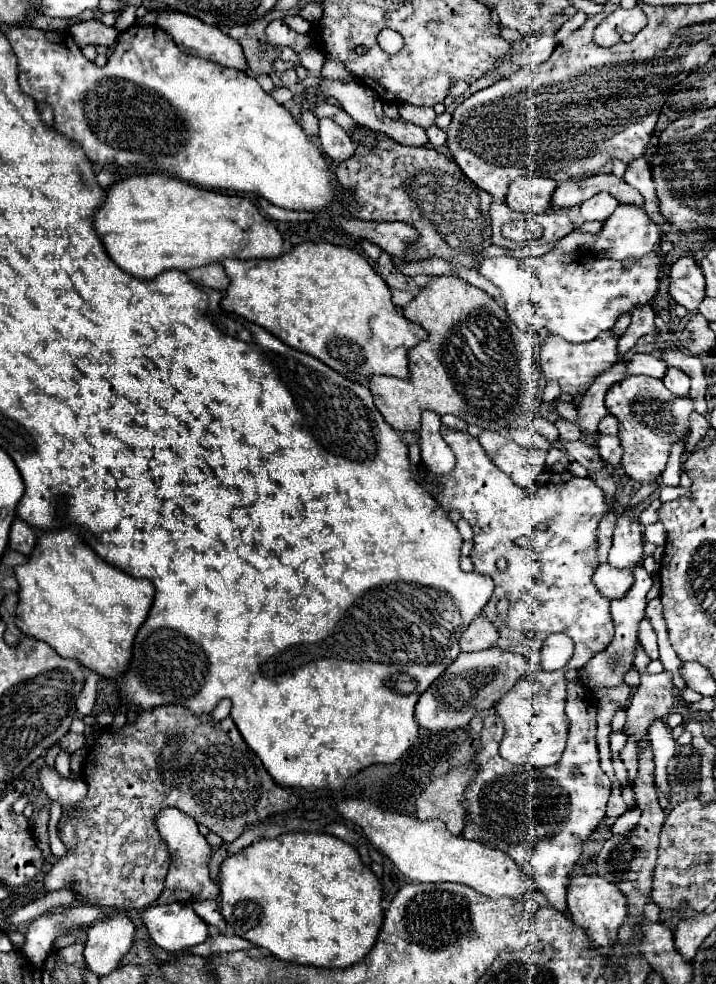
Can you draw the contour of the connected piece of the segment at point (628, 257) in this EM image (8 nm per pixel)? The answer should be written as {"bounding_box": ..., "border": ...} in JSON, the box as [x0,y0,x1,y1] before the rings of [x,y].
{"bounding_box":[590,205,660,261],"border":[[[620,205],[602,225],[602,229],[596,235],[594,245],[590,251],[594,255],[602,255],[604,259],[614,259],[614,261],[638,261],[644,255],[652,253],[656,245],[660,243],[660,229],[656,223],[646,215],[646,211],[630,205]]]}

